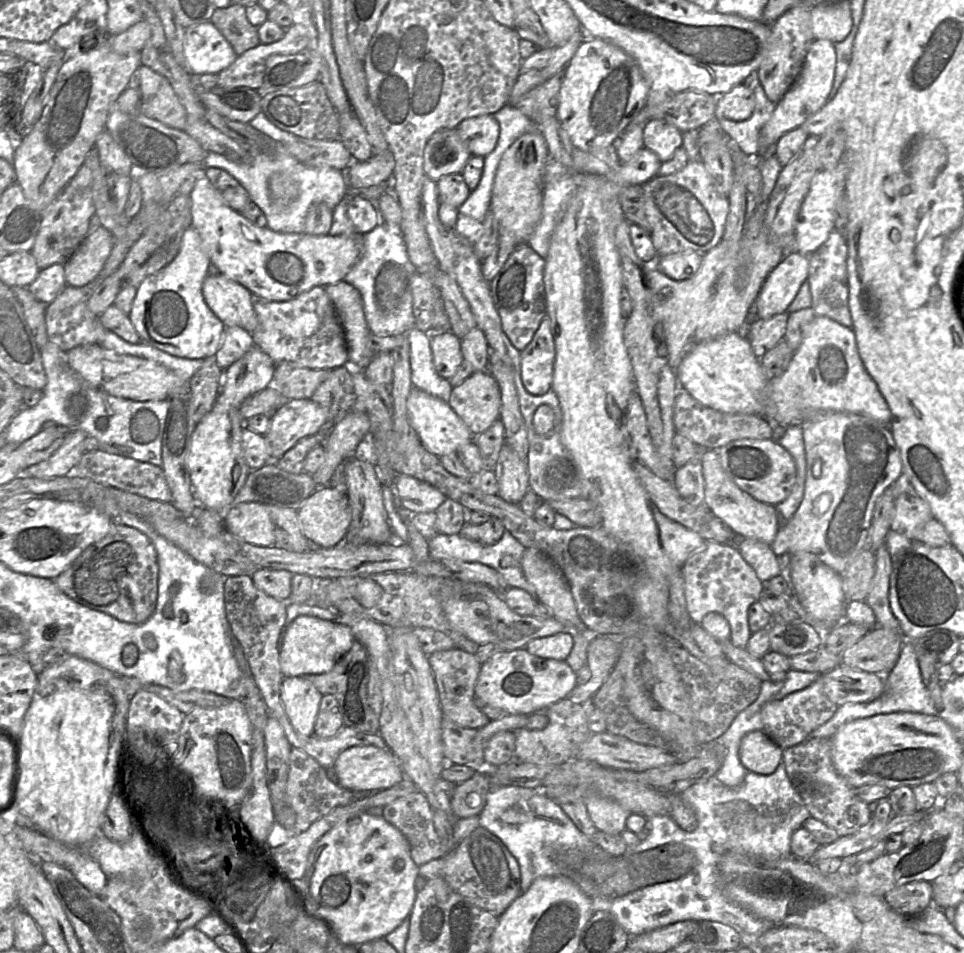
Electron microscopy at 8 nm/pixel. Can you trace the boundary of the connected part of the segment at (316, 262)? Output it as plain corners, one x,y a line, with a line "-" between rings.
204,171
198,173
190,195
191,227
194,228
204,246
211,265
218,273
241,284
251,294
270,301
288,301
313,287
325,287
345,278
357,263
362,253
362,235
357,232
347,235
331,236
309,235
306,233
279,233
268,227
257,227
241,213
230,208
213,188

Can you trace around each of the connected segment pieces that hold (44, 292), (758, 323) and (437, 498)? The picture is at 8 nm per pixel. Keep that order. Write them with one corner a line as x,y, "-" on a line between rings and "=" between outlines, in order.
52,264
41,269
27,289
38,301
48,305
55,300
65,285
67,284
64,276
64,265
=
788,312
769,319
756,318
753,320
753,316
750,316
749,324
743,331
757,358
763,357
766,352
785,340
788,318
=
405,474
397,475
396,487
402,506
413,513
436,512
446,499
434,486

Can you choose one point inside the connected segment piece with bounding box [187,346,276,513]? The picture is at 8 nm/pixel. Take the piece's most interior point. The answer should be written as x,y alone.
216,464

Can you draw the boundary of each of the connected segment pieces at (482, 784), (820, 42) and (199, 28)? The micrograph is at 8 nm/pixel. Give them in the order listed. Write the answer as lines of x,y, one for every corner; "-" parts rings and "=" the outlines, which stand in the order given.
487,772
475,775
455,786
451,794
451,811
455,818
463,819
479,815
486,805
491,788
491,776
=
815,39
806,54
797,80
776,104
771,118
761,129
758,140
759,153
756,155
766,156
771,145
777,143
786,132
800,127
810,116
822,108
833,87
835,68
835,43
826,39
=
210,21
185,28
183,51
192,76
219,74
237,58
232,46

